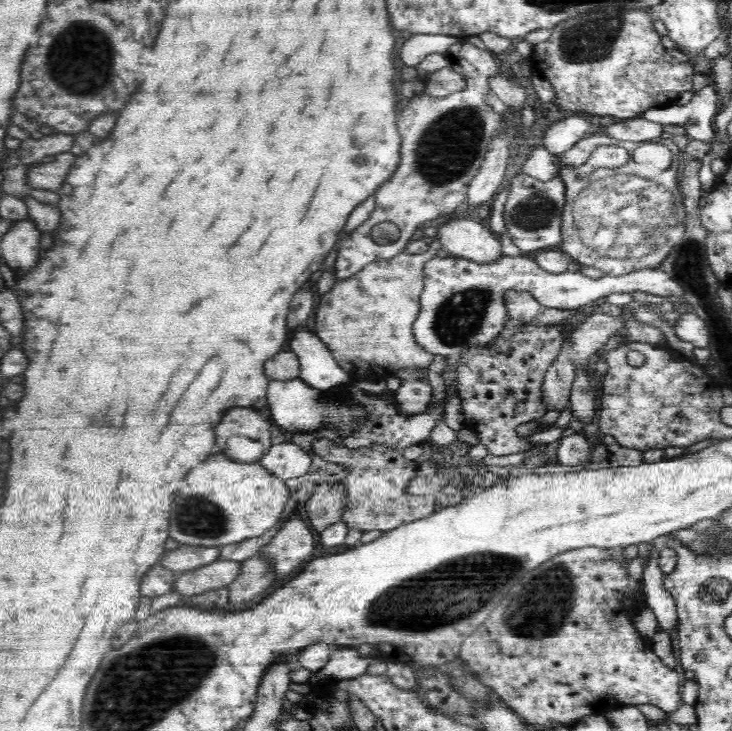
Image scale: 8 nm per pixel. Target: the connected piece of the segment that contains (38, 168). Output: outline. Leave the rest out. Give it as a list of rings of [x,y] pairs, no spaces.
[[[70,151],[59,153],[55,160],[48,163],[37,163],[27,170],[27,183],[32,189],[58,192],[64,184],[66,170],[74,164],[75,155]]]

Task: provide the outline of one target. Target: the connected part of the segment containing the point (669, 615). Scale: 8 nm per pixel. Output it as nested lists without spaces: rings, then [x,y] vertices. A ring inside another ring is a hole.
[[[655,546],[650,551],[650,558],[646,568],[644,568],[643,581],[646,585],[646,602],[656,618],[658,626],[668,634],[678,630],[678,613],[675,600],[664,588],[664,574],[659,567],[659,550]]]

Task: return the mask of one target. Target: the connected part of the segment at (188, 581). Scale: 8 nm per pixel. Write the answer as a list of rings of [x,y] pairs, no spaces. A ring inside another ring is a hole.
[[[219,560],[211,564],[177,574],[172,590],[182,598],[202,594],[208,590],[227,587],[238,576],[240,564],[232,560]]]

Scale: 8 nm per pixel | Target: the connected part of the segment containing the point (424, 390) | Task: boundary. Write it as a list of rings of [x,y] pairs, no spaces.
[[[412,378],[403,381],[395,393],[395,410],[407,416],[417,415],[429,408],[428,404],[432,398],[432,387],[430,387],[428,380]]]

